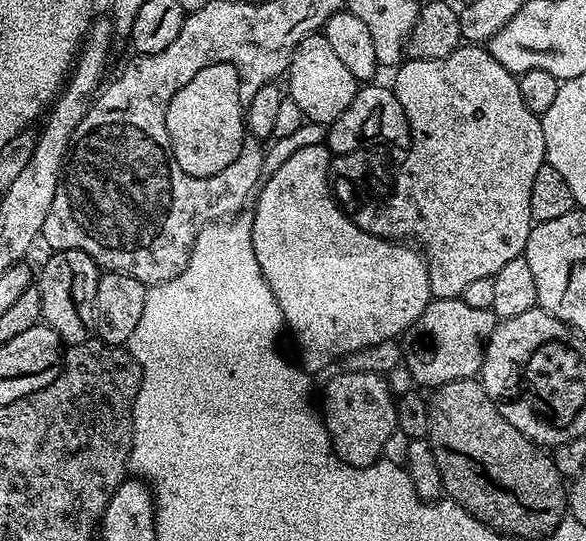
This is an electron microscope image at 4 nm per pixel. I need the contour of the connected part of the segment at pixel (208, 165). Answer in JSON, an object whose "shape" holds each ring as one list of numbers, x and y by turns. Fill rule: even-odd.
{"shape":[[210,64,195,73,166,109,167,139,175,162,186,174,212,177,239,157,246,140,239,73,232,64]]}

